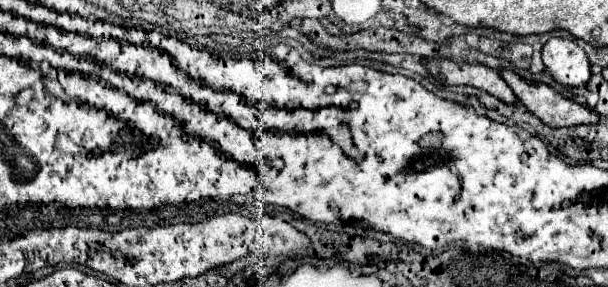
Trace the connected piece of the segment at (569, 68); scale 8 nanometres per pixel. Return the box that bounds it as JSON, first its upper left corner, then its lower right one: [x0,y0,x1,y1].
[541,38,591,86]

